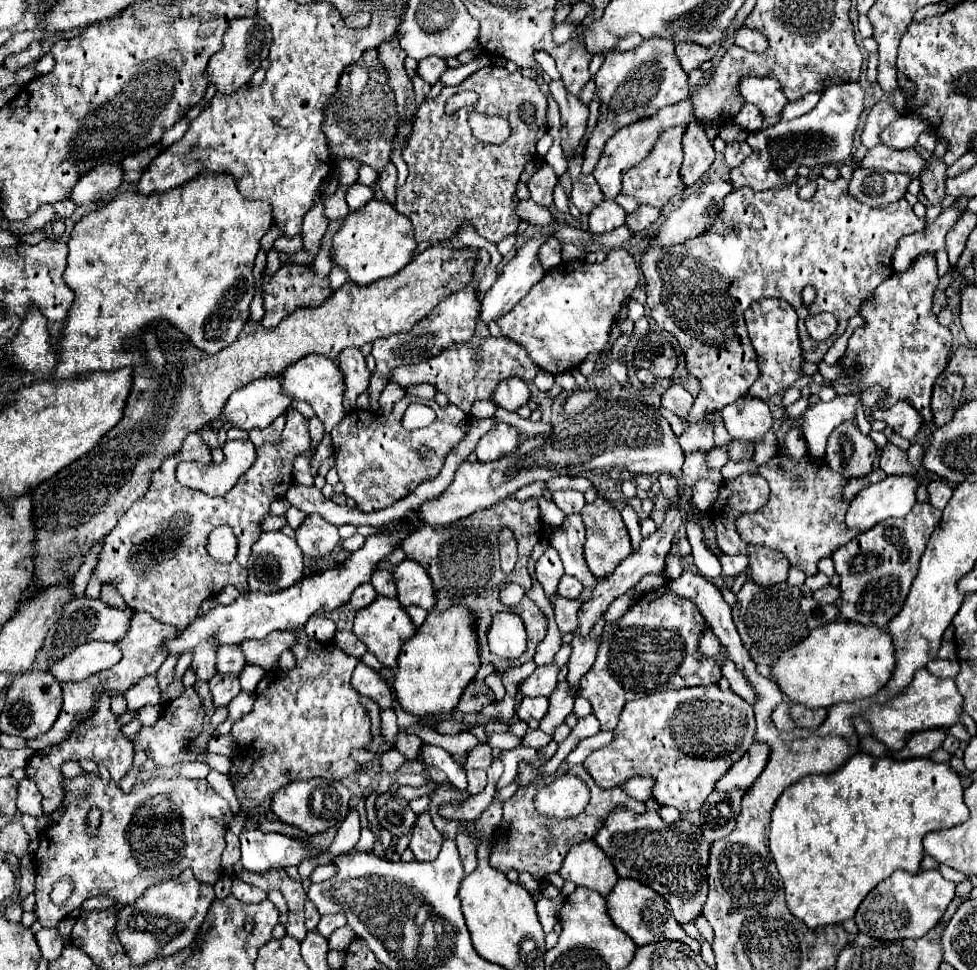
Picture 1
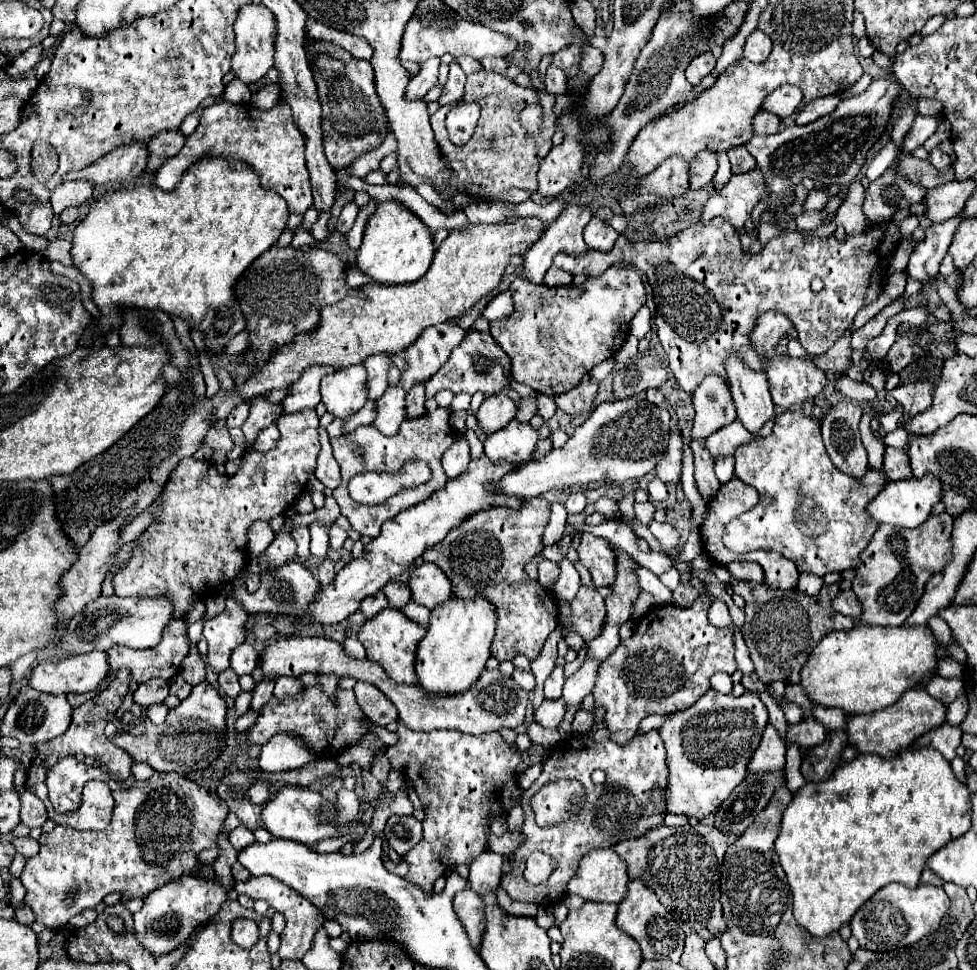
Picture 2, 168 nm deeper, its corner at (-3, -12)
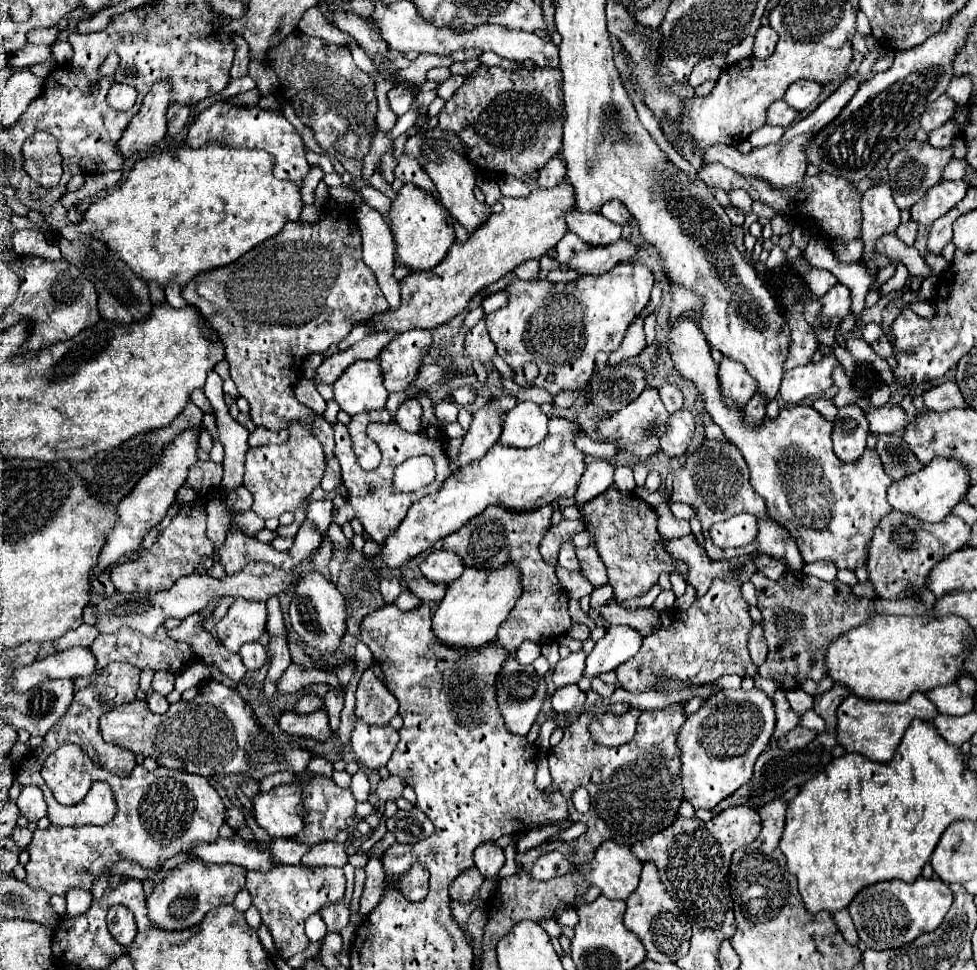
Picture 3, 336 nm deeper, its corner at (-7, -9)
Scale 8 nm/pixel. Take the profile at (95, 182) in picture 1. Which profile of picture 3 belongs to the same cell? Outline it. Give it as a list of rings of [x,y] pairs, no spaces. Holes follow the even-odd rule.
[[[158,83],[158,87],[152,87],[150,95],[146,95],[140,113],[130,121],[122,139],[118,141],[118,151],[124,159],[136,153],[146,153],[166,137],[168,99],[170,87],[166,87],[166,83]]]

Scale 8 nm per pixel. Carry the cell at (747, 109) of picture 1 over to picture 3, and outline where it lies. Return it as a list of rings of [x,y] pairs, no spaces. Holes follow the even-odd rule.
[[[776,101],[768,107],[768,125],[788,127],[796,121],[796,117],[798,117],[798,111],[788,107],[784,101]]]

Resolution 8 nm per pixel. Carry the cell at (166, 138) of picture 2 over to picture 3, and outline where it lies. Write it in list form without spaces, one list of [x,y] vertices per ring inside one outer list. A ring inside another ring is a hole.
[[[170,105],[168,107],[168,137],[176,137],[178,133],[182,133],[188,125],[190,119],[190,107],[182,107],[182,105]]]

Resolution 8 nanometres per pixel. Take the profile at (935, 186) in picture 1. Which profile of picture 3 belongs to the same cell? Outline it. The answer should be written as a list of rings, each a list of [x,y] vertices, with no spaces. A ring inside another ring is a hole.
[[[950,121],[938,127],[934,133],[930,133],[930,145],[936,149],[948,149],[952,139],[954,139],[954,125]]]

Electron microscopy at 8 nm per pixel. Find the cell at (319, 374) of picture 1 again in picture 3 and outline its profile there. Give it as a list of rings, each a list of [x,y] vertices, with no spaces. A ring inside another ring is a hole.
[[[378,359],[352,363],[334,383],[334,399],[348,415],[380,409],[386,397]]]

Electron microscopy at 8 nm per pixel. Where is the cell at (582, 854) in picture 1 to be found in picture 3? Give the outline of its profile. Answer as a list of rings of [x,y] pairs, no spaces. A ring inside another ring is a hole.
[[[606,841],[598,847],[590,863],[582,863],[578,871],[590,885],[596,885],[608,899],[628,899],[638,887],[642,863],[632,855],[630,847]]]

